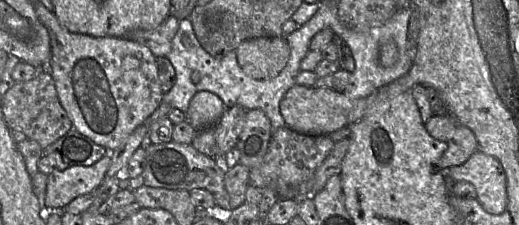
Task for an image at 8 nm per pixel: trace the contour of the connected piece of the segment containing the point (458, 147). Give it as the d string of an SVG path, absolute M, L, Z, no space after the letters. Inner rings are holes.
M451 114L434 115L425 123L425 128L433 138L447 144L439 161L442 170L462 165L478 150L478 142L472 130Z

